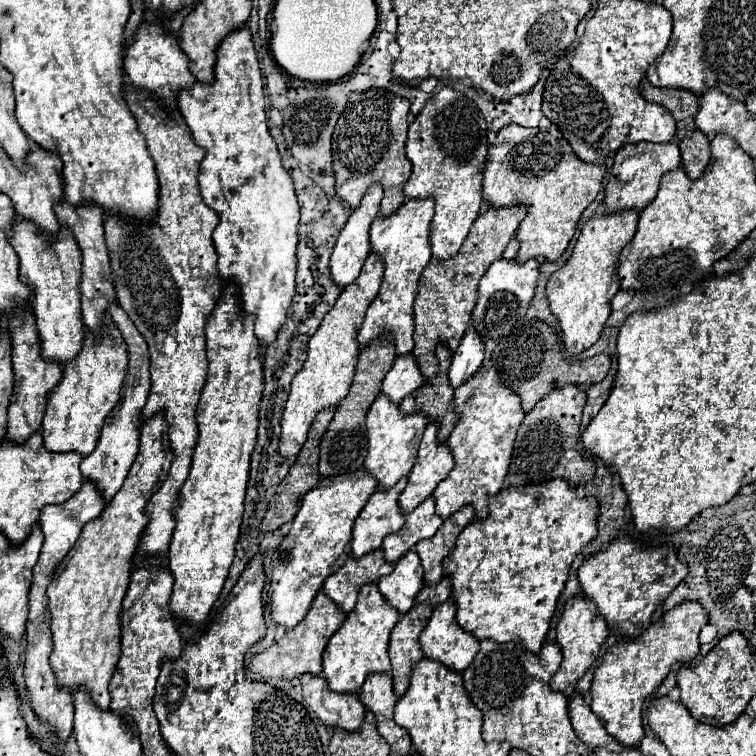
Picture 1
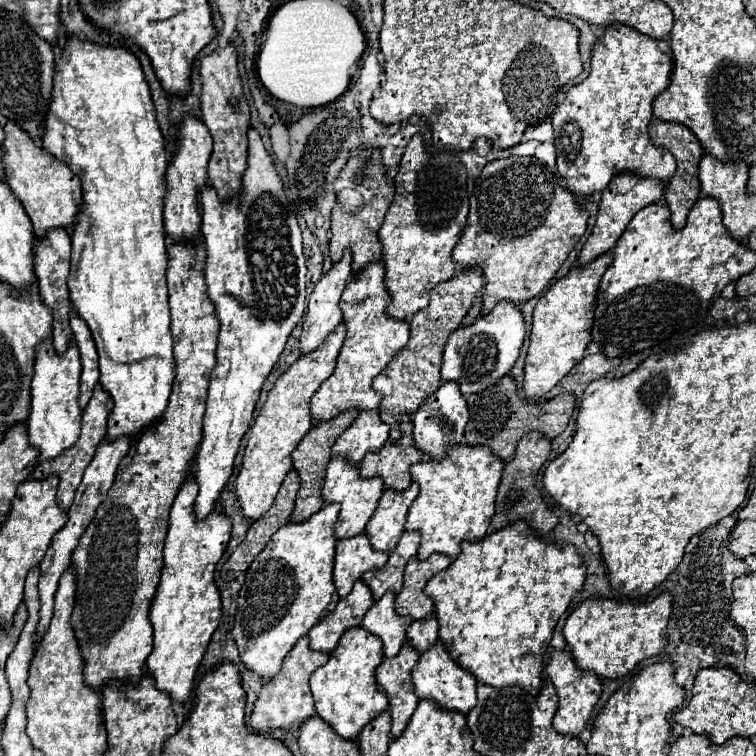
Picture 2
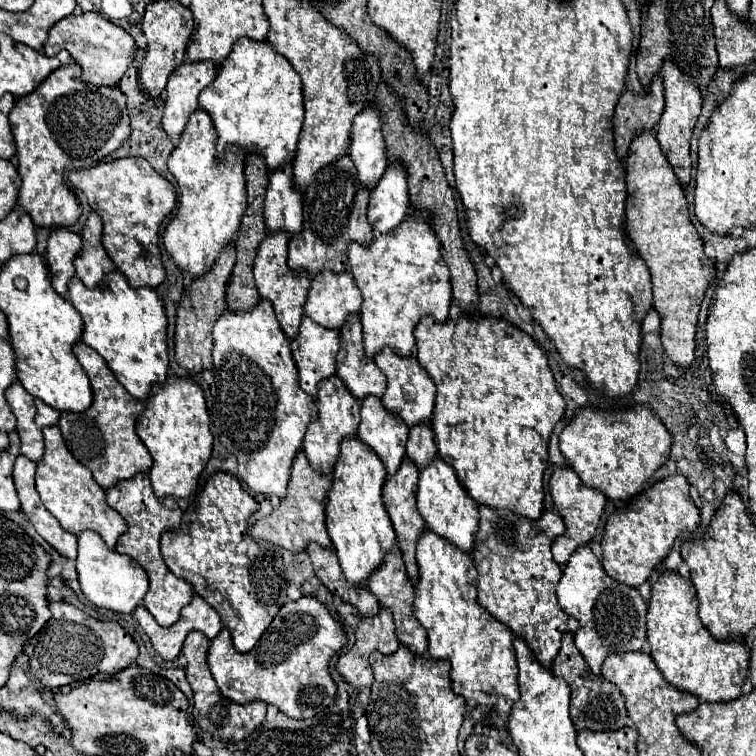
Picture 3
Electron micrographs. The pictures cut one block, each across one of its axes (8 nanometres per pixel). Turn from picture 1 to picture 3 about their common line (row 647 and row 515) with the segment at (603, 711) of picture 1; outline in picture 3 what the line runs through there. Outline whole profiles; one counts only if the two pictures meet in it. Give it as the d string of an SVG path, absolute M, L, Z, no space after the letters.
M670 476L638 494L624 510L616 510L602 536L602 566L610 578L638 588L648 582L652 572L672 550L676 538L694 534L700 526L700 512L690 498L690 484L684 476Z

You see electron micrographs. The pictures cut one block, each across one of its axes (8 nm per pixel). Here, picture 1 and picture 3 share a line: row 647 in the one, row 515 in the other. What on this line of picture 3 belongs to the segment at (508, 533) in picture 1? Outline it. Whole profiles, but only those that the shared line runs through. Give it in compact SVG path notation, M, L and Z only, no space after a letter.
M426 316L420 320L420 324L414 330L416 336L416 360L418 364L430 374L430 378L436 384L436 406L434 406L434 418L432 418L432 430L434 430L434 442L438 446L438 454L440 458L450 464L462 484L462 488L468 492L468 496L478 504L478 506L490 506L490 508L498 508L498 510L512 510L514 514L526 516L530 520L538 520L544 512L544 470L548 466L548 440L550 434L556 426L558 420L562 420L564 410L566 410L566 400L562 398L562 394L556 388L556 380L550 372L548 366L548 358L544 354L544 350L520 328L504 322L504 320L494 320L494 318L472 318L472 316L460 316L454 324L454 320L448 320L444 324L434 322L434 318Z

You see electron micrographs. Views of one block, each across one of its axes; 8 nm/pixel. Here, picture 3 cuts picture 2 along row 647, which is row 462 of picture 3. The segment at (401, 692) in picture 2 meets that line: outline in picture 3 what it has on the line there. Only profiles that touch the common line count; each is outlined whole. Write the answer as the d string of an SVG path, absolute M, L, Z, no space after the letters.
M404 460L402 468L398 468L398 472L394 476L386 476L386 484L382 488L384 490L382 496L384 496L386 512L390 514L390 520L394 524L394 530L396 530L396 536L398 536L398 546L400 546L400 552L402 552L402 558L404 558L404 564L406 564L406 572L408 572L408 578L410 578L412 584L416 584L418 576L420 576L418 564L416 564L416 542L426 528L422 516L416 510L418 476L420 476L420 470L414 468L414 464L410 460Z

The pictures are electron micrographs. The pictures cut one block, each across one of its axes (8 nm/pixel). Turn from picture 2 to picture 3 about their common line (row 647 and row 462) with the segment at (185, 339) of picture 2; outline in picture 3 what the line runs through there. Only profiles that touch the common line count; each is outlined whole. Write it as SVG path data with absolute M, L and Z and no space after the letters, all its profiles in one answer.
M78 342L74 346L74 354L90 378L94 402L88 410L80 414L62 412L58 428L62 430L64 442L68 450L74 454L74 458L86 468L90 468L90 472L94 474L94 480L104 490L108 490L120 480L128 480L128 478L134 478L136 474L150 470L152 458L148 454L148 448L142 444L142 440L136 434L136 420L144 410L144 402L130 396L126 388L122 388L116 376L108 370L110 366L106 364L106 360L102 360L102 356L98 356L98 352L94 352L90 346L86 346L84 342Z

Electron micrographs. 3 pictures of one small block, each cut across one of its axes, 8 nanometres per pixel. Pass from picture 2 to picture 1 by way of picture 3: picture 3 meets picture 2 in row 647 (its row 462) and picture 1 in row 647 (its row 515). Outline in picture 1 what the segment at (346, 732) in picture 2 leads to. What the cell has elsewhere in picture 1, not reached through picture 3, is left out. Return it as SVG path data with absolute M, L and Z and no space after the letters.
M364 584L358 592L356 608L346 616L342 628L330 638L324 656L322 656L322 672L328 682L328 688L338 694L358 694L362 684L370 674L386 674L390 670L388 658L388 638L392 626L398 622L400 614L394 614L382 596L378 594L376 584Z

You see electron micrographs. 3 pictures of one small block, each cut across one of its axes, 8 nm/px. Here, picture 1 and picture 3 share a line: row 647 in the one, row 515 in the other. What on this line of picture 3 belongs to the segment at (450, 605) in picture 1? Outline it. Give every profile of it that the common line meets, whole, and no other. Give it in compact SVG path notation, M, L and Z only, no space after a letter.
M442 458L432 460L426 468L420 470L416 498L418 512L424 518L428 530L446 538L462 552L474 554L474 542L478 534L478 506L474 504L474 500L470 500L470 496L466 496L466 490L460 486L454 474L454 468L450 468Z

